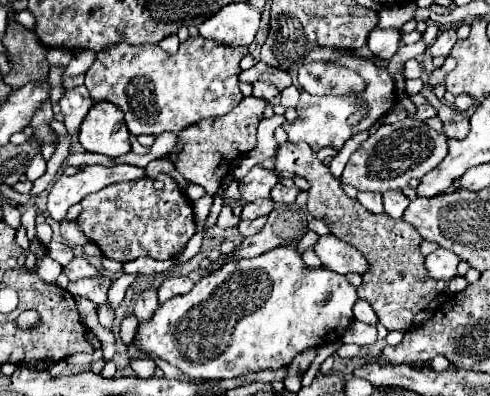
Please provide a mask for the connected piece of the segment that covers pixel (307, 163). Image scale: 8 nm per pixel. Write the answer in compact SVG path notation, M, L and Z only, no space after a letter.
M303 142L281 144L277 148L275 166L279 172L293 172L313 184L313 194L307 202L309 214L321 218L329 226L333 236L355 246L371 264L371 272L363 276L363 284L357 288L357 296L373 306L379 322L387 330L405 332L407 328L411 328L415 314L421 312L437 296L437 292L445 290L445 282L433 280L423 268L425 256L419 250L423 238L419 238L419 232L405 220L391 220L391 216L387 214L367 212L357 200L349 198L343 192L329 166L325 166L317 158L317 154Z

